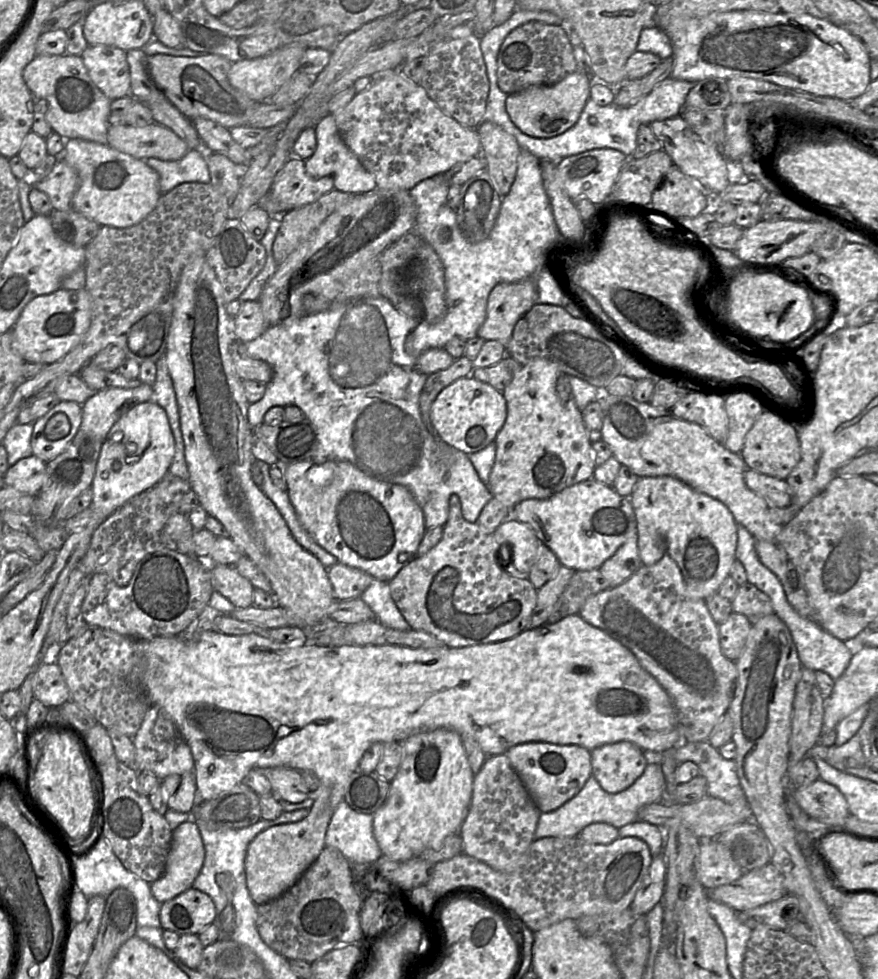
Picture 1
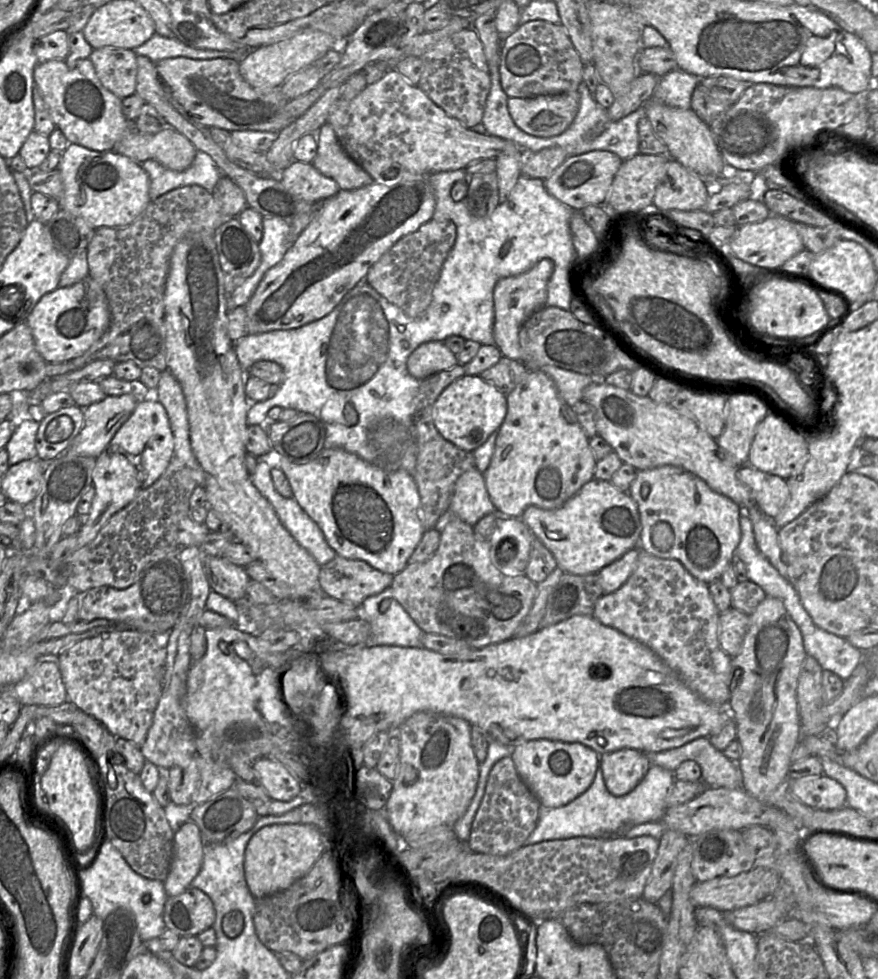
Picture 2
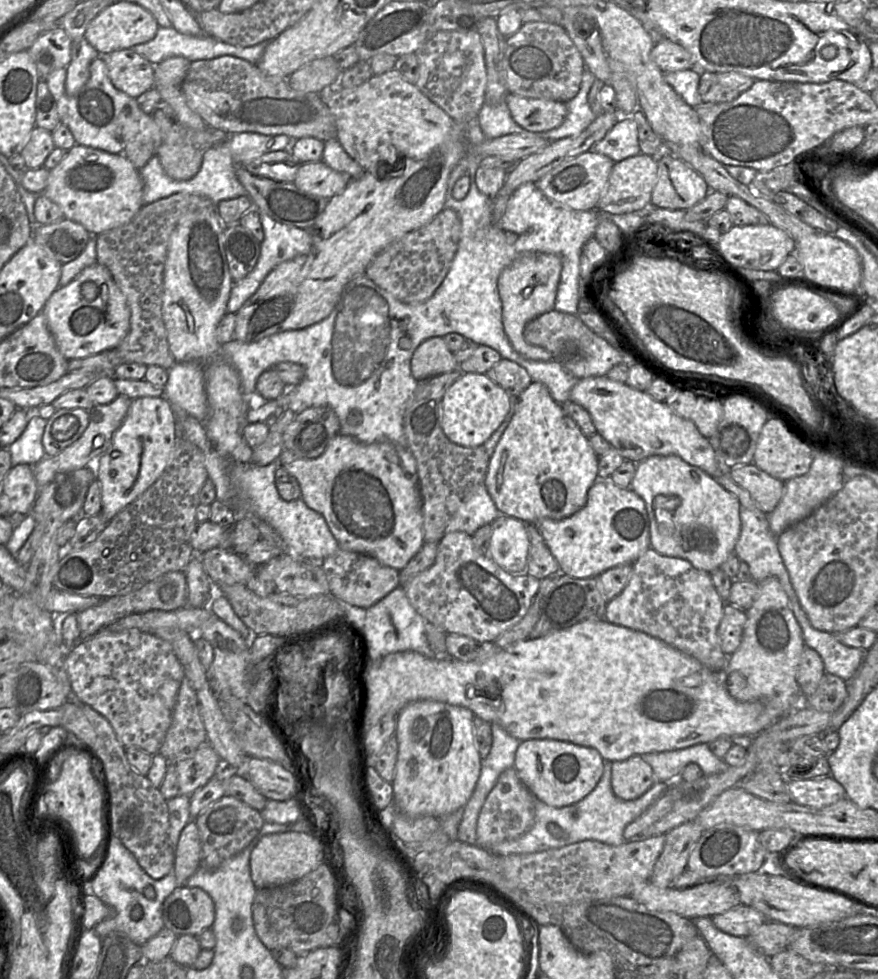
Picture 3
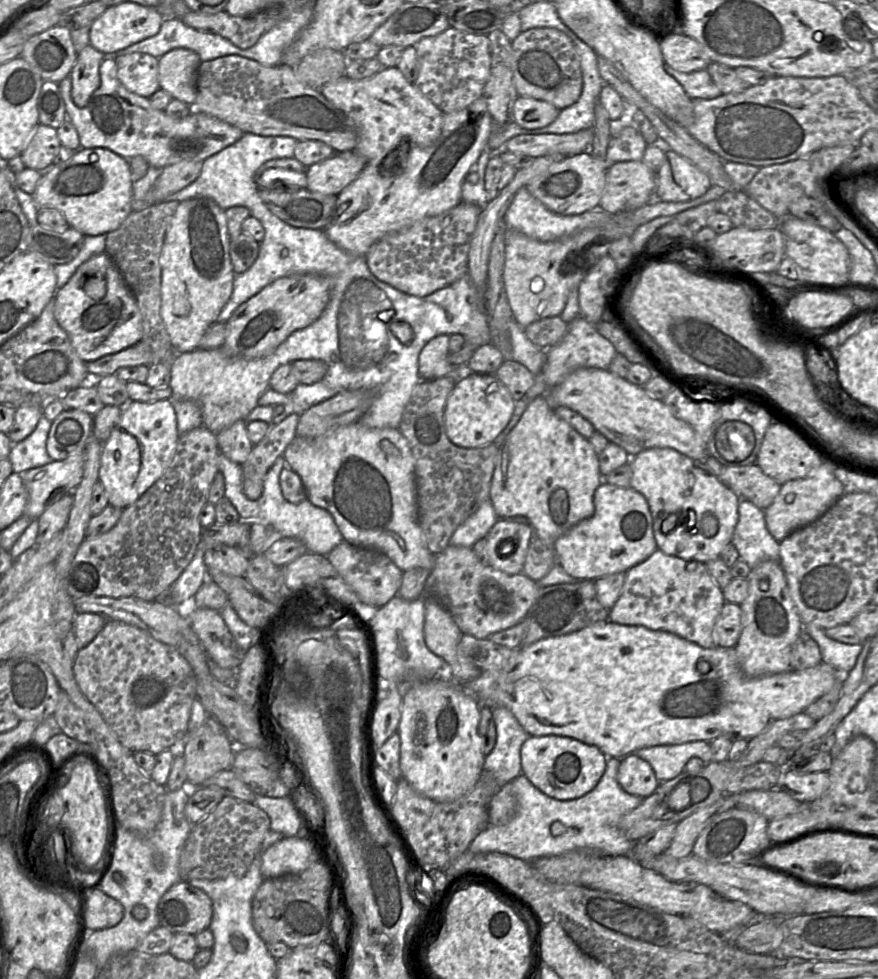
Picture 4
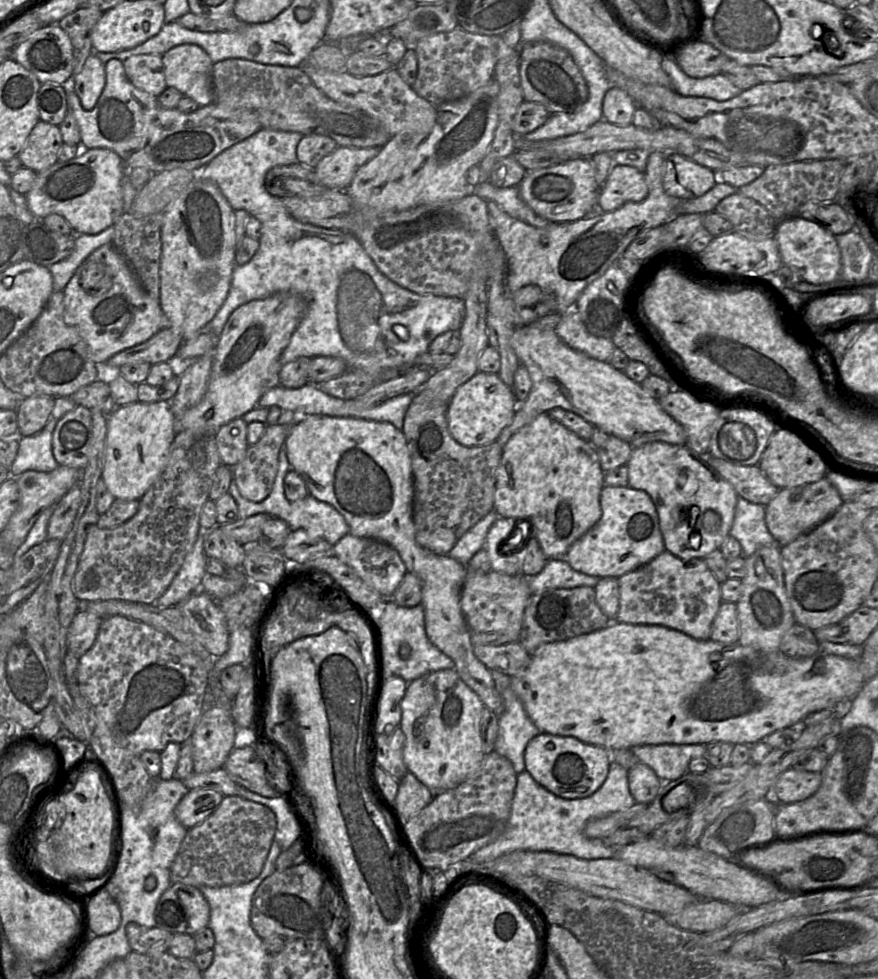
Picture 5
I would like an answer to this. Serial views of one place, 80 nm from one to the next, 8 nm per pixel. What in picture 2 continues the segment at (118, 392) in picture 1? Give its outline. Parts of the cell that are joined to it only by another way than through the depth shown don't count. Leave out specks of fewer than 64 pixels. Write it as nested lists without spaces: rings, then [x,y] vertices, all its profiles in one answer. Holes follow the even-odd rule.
[[[131,394],[119,396],[107,395],[102,401],[83,409],[83,425],[80,432],[67,448],[75,454],[97,458],[109,445],[118,429],[127,421],[139,399]]]

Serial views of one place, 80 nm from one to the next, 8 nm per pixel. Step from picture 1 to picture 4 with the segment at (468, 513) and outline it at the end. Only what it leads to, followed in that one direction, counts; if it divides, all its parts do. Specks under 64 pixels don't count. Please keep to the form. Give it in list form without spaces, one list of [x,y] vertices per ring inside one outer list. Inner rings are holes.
[[[490,499],[484,501],[479,508],[471,514],[453,533],[450,544],[472,548],[480,539],[485,538],[498,521],[497,515]]]

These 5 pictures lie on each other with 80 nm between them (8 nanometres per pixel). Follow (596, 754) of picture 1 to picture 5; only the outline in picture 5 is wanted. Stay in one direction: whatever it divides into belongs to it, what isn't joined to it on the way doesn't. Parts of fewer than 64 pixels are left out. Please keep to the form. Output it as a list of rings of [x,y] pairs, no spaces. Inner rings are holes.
[[[638,762],[628,771],[629,791],[636,803],[650,803],[657,796],[663,781],[646,764]]]

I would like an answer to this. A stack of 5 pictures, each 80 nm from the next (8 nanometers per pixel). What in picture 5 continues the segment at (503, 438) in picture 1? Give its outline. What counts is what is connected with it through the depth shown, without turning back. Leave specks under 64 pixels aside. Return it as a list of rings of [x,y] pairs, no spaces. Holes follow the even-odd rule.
[[[542,413],[514,433],[502,447],[496,470],[494,510],[500,517],[515,518],[517,524],[527,525],[526,534],[534,533],[548,560],[563,559],[571,544],[601,518],[600,494],[605,486],[604,475],[597,450],[590,442],[552,419],[548,413]]]

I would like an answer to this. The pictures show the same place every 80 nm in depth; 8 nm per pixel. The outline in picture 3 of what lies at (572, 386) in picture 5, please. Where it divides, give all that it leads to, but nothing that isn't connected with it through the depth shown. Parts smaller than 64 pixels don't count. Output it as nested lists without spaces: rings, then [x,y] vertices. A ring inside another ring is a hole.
[[[606,376],[587,377],[577,381],[570,391],[570,400],[584,407],[603,438],[616,448],[625,460],[639,463],[647,457],[676,455],[712,477],[732,468],[724,468],[709,441],[696,425],[675,413],[665,402],[654,400],[647,392]]]

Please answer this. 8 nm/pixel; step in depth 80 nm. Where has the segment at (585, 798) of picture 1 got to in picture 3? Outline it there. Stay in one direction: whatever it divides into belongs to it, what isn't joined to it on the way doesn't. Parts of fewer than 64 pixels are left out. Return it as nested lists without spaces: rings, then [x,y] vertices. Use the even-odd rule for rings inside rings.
[[[603,759],[603,773],[595,788],[579,802],[565,807],[551,807],[535,799],[535,817],[533,825],[518,838],[505,840],[491,848],[496,855],[529,854],[545,850],[561,848],[584,840],[596,840],[608,845],[618,846],[625,843],[623,832],[625,826],[639,817],[654,801],[681,781],[680,775],[675,775],[668,781],[656,781],[649,790],[634,800],[622,800],[616,797],[611,787],[612,761]],[[549,824],[557,824],[566,832],[566,838],[556,838],[548,830]]]

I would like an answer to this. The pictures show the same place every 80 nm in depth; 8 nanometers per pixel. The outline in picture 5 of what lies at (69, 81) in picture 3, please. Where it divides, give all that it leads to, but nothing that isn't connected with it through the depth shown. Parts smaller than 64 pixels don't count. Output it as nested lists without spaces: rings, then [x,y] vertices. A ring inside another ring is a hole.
[[[92,53],[80,73],[74,75],[75,92],[85,110],[91,110],[105,87],[105,64]]]

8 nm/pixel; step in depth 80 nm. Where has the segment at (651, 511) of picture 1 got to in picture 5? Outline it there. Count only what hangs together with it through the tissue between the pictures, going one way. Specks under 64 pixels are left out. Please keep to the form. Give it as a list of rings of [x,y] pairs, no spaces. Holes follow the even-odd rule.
[[[655,441],[633,448],[627,467],[628,486],[646,492],[655,505],[665,551],[689,561],[720,549],[730,535],[738,495],[706,462],[706,456],[696,455],[685,445]]]

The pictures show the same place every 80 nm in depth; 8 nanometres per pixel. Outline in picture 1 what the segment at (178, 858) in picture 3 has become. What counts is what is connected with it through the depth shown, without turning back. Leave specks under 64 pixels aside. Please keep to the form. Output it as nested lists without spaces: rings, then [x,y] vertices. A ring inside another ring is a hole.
[[[194,821],[178,825],[172,840],[163,875],[151,883],[151,892],[161,904],[193,886],[205,859],[204,844]]]

